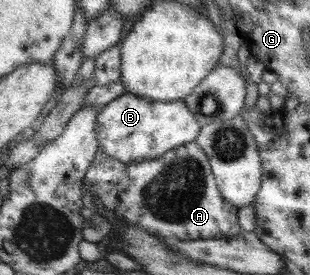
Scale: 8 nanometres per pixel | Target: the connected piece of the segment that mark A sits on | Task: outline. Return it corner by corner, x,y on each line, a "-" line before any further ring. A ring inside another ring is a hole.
196,141
172,149
157,159
145,159
141,163
121,163
100,149
93,165
89,167
84,183
84,207
97,213
101,210
115,211
119,219
125,219
125,223
129,225
143,227
151,235
191,241
229,239
243,233
239,224
238,208
220,194
212,175
209,157

